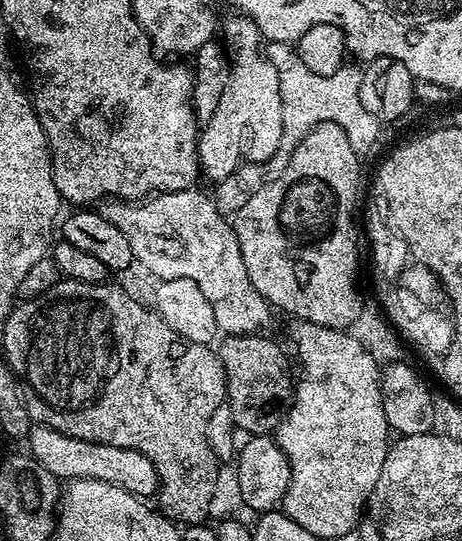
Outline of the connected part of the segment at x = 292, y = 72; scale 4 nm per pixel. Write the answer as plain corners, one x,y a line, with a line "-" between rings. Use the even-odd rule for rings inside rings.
272,42
265,47
264,53
270,59
272,68
276,70
276,76
280,80
280,96
282,97
282,132
287,143
297,144
301,142
302,137
313,126
319,126
321,122
335,122
337,126
342,127
355,153
359,156
365,155
365,150
370,150
378,142
379,123
375,122
368,112
364,112
364,104
360,104
360,80
362,79
362,70
359,67
344,64
339,68
333,78
321,78
308,68
300,60
300,56
293,49
288,48
287,43

